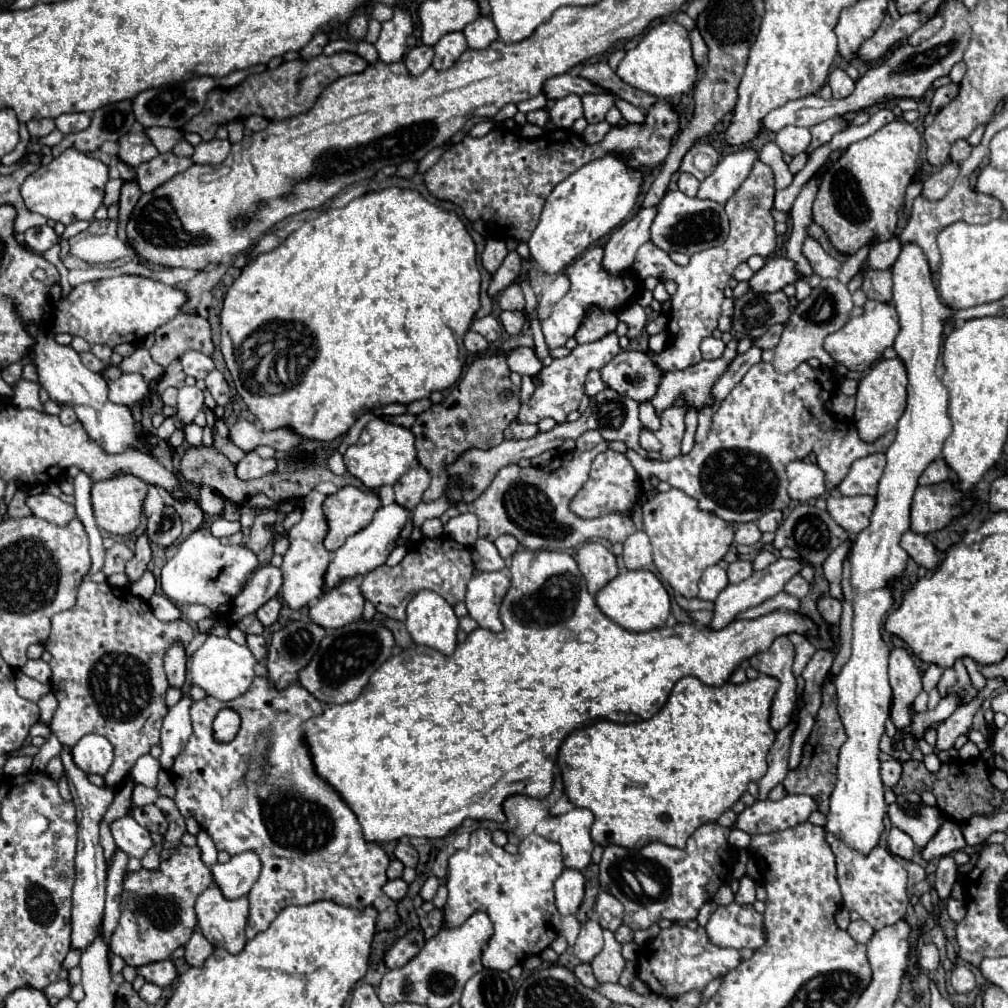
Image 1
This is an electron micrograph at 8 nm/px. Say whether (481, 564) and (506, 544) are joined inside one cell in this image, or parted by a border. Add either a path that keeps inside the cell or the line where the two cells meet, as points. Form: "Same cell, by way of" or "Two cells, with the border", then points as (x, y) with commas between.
Two cells, with the border (494, 542), (496, 549), (498, 549), (498, 553), (500, 553), (500, 557), (502, 557), (502, 559), (505, 559), (507, 562)

